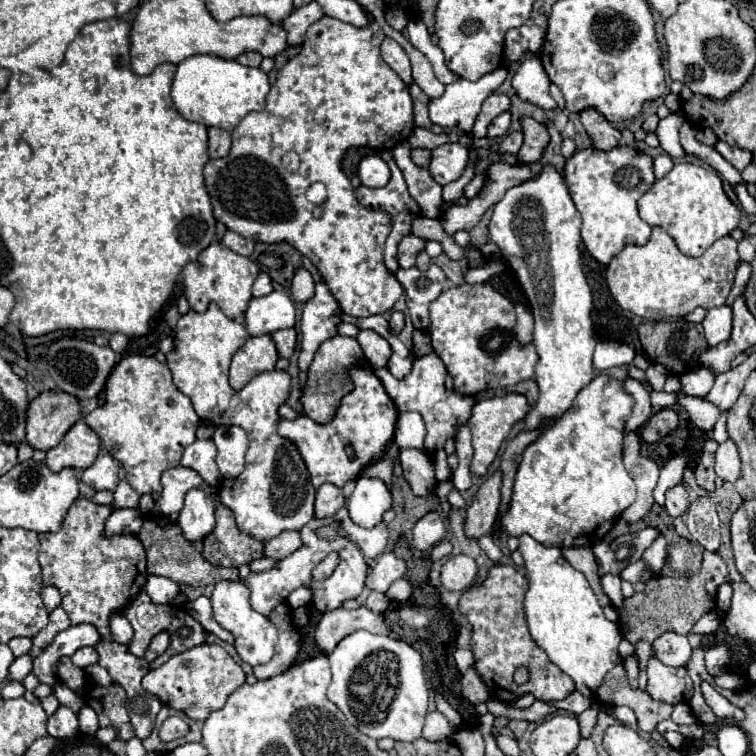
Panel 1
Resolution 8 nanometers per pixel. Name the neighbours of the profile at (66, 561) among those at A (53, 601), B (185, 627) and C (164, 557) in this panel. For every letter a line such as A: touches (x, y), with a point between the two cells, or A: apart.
A: touches (56, 589)
B: touches (131, 601)
C: touches (144, 553)

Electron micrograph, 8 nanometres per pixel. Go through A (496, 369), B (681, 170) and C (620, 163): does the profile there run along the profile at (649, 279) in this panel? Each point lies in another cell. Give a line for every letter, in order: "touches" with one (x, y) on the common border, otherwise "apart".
A: apart
B: touches (680, 249)
C: touches (633, 244)

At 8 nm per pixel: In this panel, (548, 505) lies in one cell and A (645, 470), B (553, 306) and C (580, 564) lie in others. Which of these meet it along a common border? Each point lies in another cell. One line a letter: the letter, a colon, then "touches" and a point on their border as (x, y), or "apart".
A: touches (628, 475)
B: touches (574, 399)
C: touches (577, 546)

